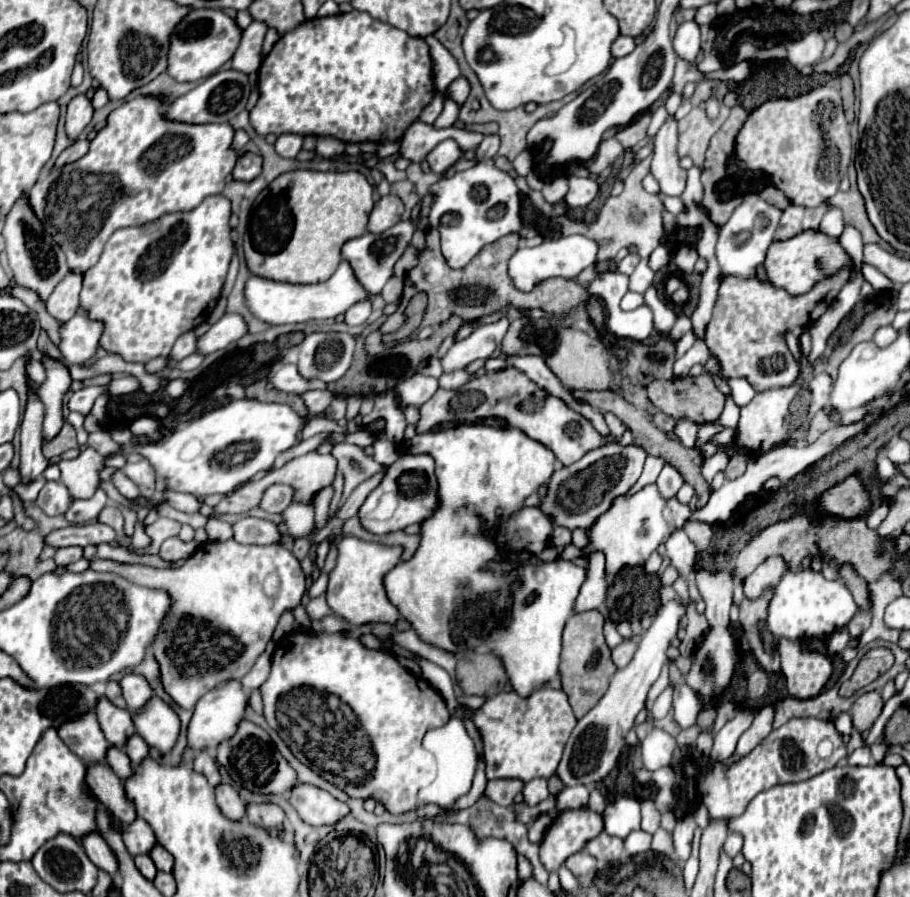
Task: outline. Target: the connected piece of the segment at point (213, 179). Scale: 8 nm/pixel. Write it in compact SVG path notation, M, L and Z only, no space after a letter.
M135 97L133 101L127 101L123 103L121 107L117 107L109 119L107 119L107 127L101 129L97 133L97 137L91 141L91 149L85 157L81 157L79 161L71 163L71 165L65 165L61 169L55 169L51 171L47 177L39 179L35 183L35 187L29 191L29 197L31 197L31 207L35 209L37 217L43 221L43 227L47 229L47 233L53 235L53 239L59 243L59 247L63 249L63 253L67 255L67 265L69 269L83 269L87 271L91 265L95 265L95 261L99 261L101 257L101 251L103 251L103 245L107 243L107 239L117 231L117 229L123 229L123 227L139 227L139 225L145 225L149 221L155 221L159 219L161 215L167 215L167 213L175 213L175 211L191 211L195 209L205 197L209 195L219 195L225 187L225 177L231 175L237 159L235 159L235 149L231 147L231 141L233 141L233 127L227 123L227 125L179 125L179 123L173 123L173 121L159 121L159 113L163 113L165 109L165 103L157 97Z

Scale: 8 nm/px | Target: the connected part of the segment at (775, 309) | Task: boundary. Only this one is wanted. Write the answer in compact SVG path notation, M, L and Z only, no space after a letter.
M853 265L841 267L833 275L815 283L803 295L791 295L769 281L739 281L737 277L723 277L713 317L705 331L705 343L709 351L727 361L729 375L747 379L757 393L773 387L793 385L799 377L801 365L787 349L781 333L791 331L793 327L811 327L835 301L839 289L849 281L851 269Z

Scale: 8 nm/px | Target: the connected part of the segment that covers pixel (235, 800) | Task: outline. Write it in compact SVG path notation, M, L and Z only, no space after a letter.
M221 783L217 789L215 789L215 795L217 795L217 807L221 809L221 813L231 819L231 821L239 821L243 819L245 815L245 803L241 801L239 793L227 785L227 783Z

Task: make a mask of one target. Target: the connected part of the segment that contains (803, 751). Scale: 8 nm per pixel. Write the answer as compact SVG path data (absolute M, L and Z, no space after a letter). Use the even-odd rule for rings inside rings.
M815 717L791 719L785 725L781 725L779 729L773 729L751 753L741 757L737 763L733 763L729 767L723 763L713 765L713 769L705 775L705 779L701 783L703 803L707 805L709 815L713 819L739 817L757 793L771 789L773 785L785 785L785 783L797 783L797 781L811 779L815 775L823 773L825 769L835 767L843 757L847 757L845 743L843 741L835 743L835 739L841 739L841 735L837 733L837 729L831 721L821 721ZM825 739L829 741L831 747L829 747L827 755L821 755L819 745Z

